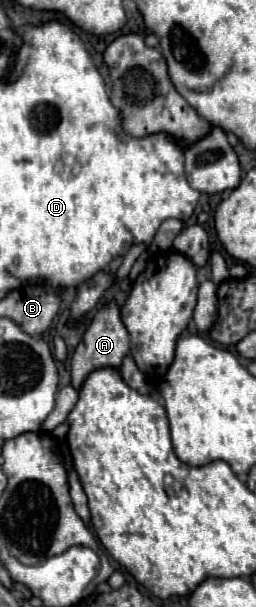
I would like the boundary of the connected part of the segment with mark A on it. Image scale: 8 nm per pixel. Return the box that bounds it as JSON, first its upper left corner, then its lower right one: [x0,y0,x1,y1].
[71,299,129,389]

